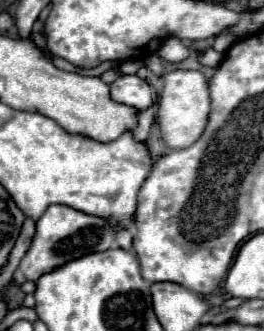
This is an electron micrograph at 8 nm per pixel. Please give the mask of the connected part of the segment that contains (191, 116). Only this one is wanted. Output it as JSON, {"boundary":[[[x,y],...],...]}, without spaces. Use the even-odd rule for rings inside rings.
{"boundary":[[[175,69],[169,71],[163,77],[163,91],[159,99],[159,111],[157,111],[157,125],[161,129],[161,137],[169,149],[185,149],[193,145],[209,119],[209,87],[207,79],[199,71],[187,71],[187,69]]]}

